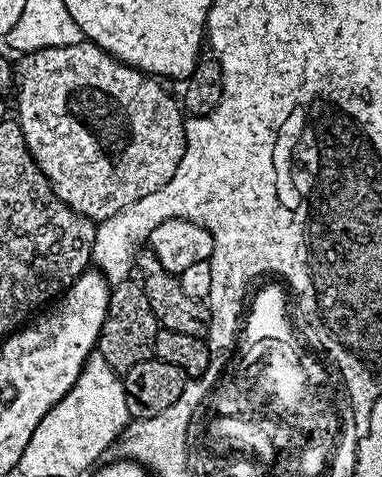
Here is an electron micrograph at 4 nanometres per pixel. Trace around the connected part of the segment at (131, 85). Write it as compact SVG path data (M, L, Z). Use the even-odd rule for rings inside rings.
M86 40L77 44L69 44L68 46L54 46L53 48L33 50L24 53L20 58L23 59L17 62L17 74L19 77L17 82L17 91L19 90L19 115L17 115L17 121L19 127L25 136L25 144L37 164L37 168L41 168L41 172L45 172L53 192L57 192L59 199L69 208L73 208L73 212L77 212L98 224L109 220L111 216L117 216L117 212L129 208L129 204L149 196L149 192L157 192L157 188L169 184L173 172L177 172L177 168L181 164L181 156L187 147L187 141L185 140L185 114L177 101L176 95L174 98L163 87L166 85L160 79L144 74L143 71L135 69L134 66L126 66L124 62L118 62L114 56L105 53L100 46L96 46L94 42Z

